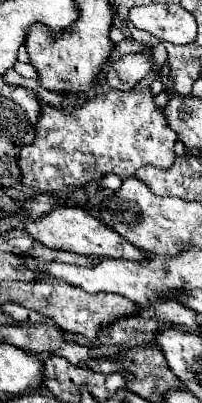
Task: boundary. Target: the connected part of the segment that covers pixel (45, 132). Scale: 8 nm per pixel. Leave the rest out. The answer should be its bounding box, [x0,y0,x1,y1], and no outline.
[19,75,177,193]

